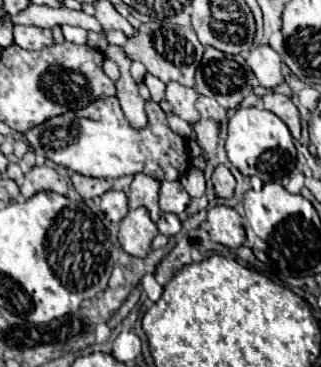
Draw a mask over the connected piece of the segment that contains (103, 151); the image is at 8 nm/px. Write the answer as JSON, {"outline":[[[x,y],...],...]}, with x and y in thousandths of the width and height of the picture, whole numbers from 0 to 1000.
{"outline":[[[318,262],[255,300],[206,305],[106,343],[75,371],[118,425],[193,447],[255,480],[374,485],[386,474],[449,469],[486,490],[555,490],[592,458],[579,376],[536,360],[511,300],[455,272],[455,349],[411,349],[393,327],[361,262]]]}

